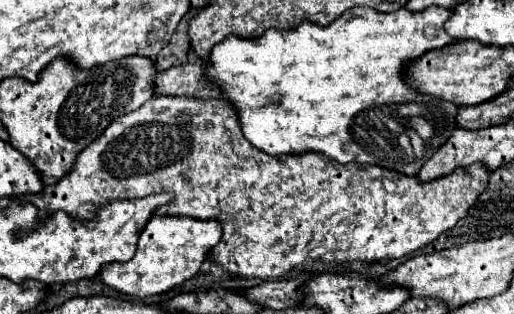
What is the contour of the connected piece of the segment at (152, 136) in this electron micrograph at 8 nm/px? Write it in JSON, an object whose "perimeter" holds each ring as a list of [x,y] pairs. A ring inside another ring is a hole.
{"perimeter":[[[155,95],[143,103],[141,109],[113,121],[99,139],[79,153],[75,169],[57,185],[45,187],[37,195],[17,199],[33,203],[39,209],[41,219],[53,211],[65,211],[83,221],[93,217],[97,207],[113,199],[135,199],[171,191],[175,201],[157,209],[159,215],[191,215],[195,219],[213,217],[223,225],[223,239],[211,251],[215,263],[239,277],[281,279],[291,269],[301,267],[307,259],[327,259],[331,263],[345,265],[357,259],[375,261],[385,257],[405,257],[411,251],[429,245],[443,231],[463,219],[477,197],[487,189],[487,183],[489,169],[483,163],[459,167],[451,175],[423,183],[415,177],[377,165],[341,165],[323,153],[271,157],[255,149],[243,137],[239,117],[231,101]]]}

